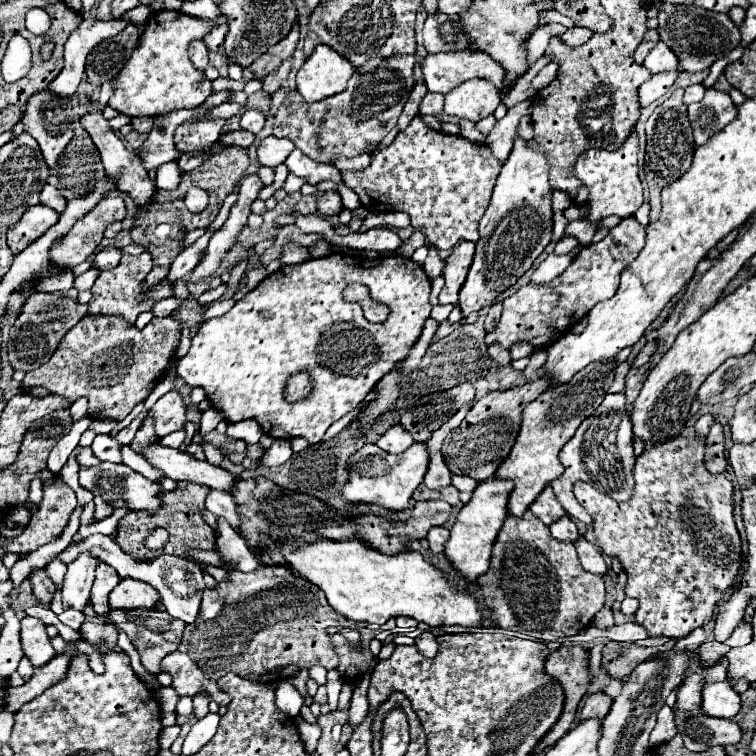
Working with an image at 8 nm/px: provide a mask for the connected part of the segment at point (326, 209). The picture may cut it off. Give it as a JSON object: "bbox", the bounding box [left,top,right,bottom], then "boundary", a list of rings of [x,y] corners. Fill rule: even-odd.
{"bbox":[318,191,342,217],"boundary":[[[326,191],[324,195],[320,195],[318,199],[318,215],[322,217],[328,217],[328,215],[334,215],[342,209],[342,199],[336,191]]]}

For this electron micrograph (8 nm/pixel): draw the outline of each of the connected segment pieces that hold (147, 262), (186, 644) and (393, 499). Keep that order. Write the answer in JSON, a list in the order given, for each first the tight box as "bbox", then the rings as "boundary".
[{"bbox":[88,253,172,325],"boundary":[[[142,253],[142,255],[124,255],[118,267],[102,271],[90,289],[92,299],[88,303],[88,315],[120,315],[128,321],[128,325],[134,325],[140,313],[152,311],[152,305],[156,301],[172,297],[172,285],[168,283],[156,283],[154,287],[146,285],[146,275],[150,273],[150,269],[152,269],[152,255]]]},{"bbox":[160,567,350,705],"boundary":[[[256,567],[250,573],[232,571],[224,581],[218,581],[214,587],[206,587],[202,593],[202,605],[196,619],[196,625],[186,625],[184,637],[180,647],[164,657],[164,663],[160,663],[162,671],[172,675],[172,687],[178,695],[196,695],[198,689],[208,691],[210,699],[214,699],[220,705],[226,705],[228,695],[218,689],[218,679],[226,673],[236,673],[238,677],[262,681],[262,683],[276,683],[284,681],[298,669],[308,669],[312,665],[322,665],[326,669],[338,667],[338,655],[334,651],[334,645],[330,643],[330,635],[326,633],[328,627],[346,627],[350,623],[344,615],[336,613],[324,593],[312,585],[310,581],[296,577],[290,573],[290,569],[284,567]]]},{"bbox":[342,443,428,511],"boundary":[[[414,443],[402,455],[384,453],[376,445],[366,445],[350,459],[350,481],[344,485],[342,493],[348,503],[374,503],[392,511],[404,511],[410,505],[412,493],[422,483],[428,469],[428,449],[426,443]]]}]

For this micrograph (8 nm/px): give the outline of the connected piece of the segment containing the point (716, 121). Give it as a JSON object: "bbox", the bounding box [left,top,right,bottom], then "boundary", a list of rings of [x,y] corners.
{"bbox":[688,89,736,145],"boundary":[[[708,89],[704,99],[688,105],[688,119],[692,123],[696,145],[706,143],[714,133],[722,131],[736,117],[736,105],[730,95],[718,89]]]}

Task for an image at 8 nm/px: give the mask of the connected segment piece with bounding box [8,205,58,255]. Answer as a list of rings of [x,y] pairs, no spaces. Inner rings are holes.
[[[36,205],[32,209],[26,209],[26,213],[20,217],[20,221],[8,231],[8,247],[16,255],[22,249],[26,249],[36,237],[44,235],[54,223],[58,221],[58,213],[50,207]]]

